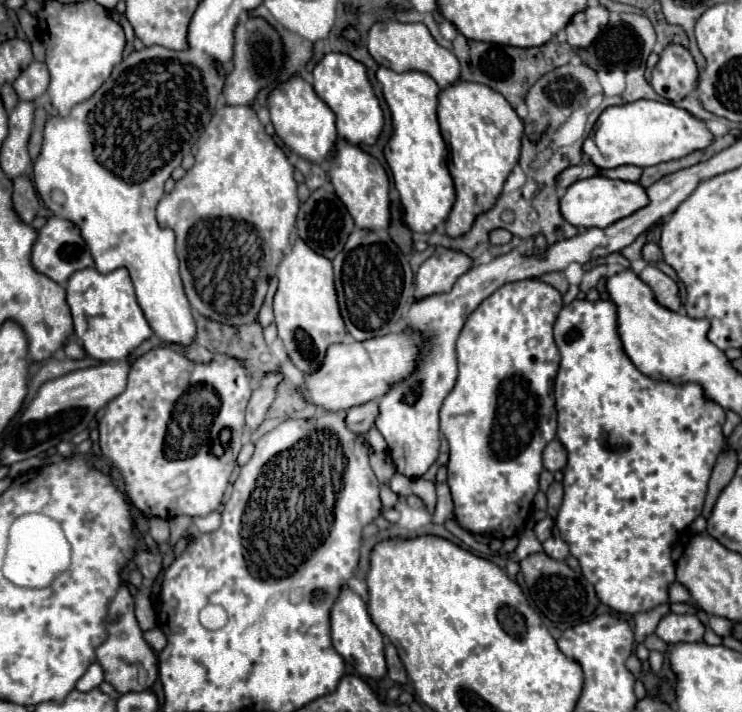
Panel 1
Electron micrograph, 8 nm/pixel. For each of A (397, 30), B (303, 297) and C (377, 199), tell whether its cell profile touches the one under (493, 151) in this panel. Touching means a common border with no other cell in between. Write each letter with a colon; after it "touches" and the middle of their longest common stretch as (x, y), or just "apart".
A: touches (450, 85)
B: apart
C: apart

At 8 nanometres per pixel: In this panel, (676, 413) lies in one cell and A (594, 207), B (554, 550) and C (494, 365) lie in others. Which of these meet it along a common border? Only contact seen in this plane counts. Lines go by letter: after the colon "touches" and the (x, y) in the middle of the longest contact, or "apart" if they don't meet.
A: apart
B: touches (566, 542)
C: touches (557, 370)

